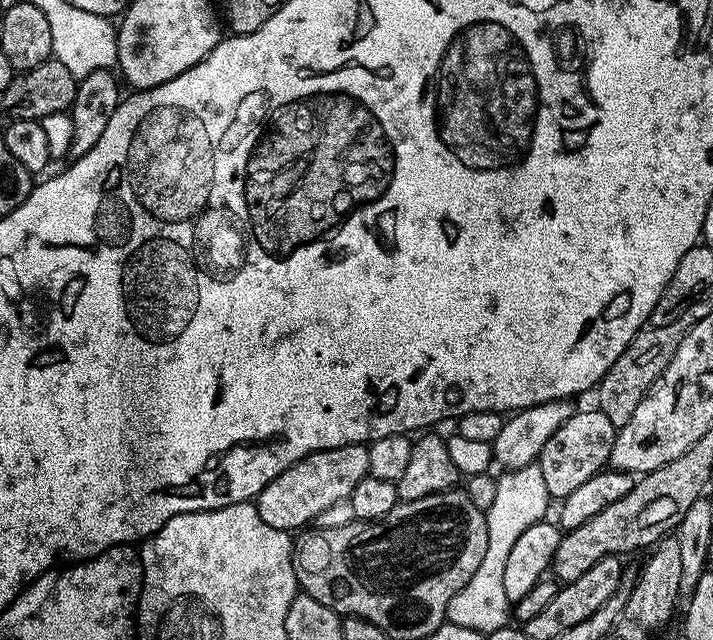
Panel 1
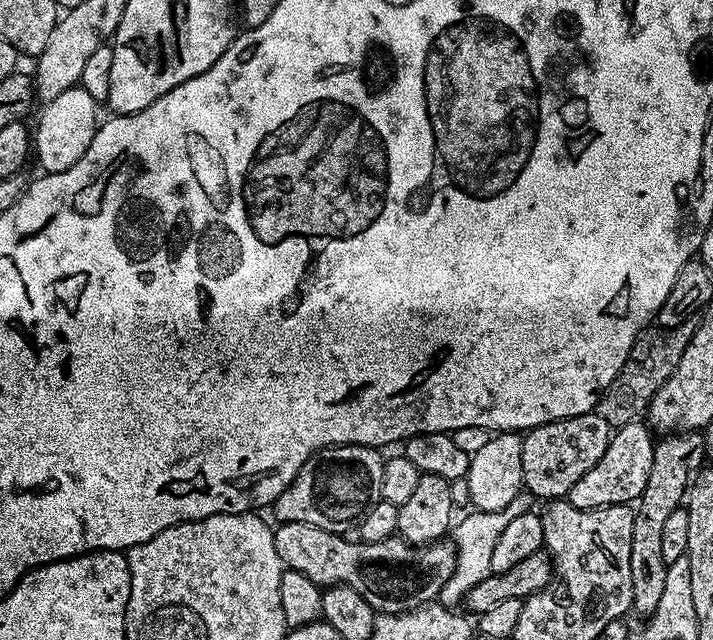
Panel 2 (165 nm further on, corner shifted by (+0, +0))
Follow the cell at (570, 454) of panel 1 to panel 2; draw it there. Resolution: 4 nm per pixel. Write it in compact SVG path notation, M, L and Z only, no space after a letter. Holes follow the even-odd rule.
M594 410L528 429L522 436L523 487L541 496L544 502L567 497L574 482L578 482L578 478L582 478L586 470L591 470L598 463L598 458L602 458L602 454L606 454L606 446L613 431L606 418Z

